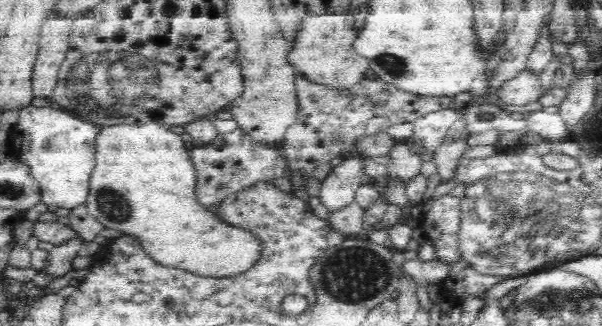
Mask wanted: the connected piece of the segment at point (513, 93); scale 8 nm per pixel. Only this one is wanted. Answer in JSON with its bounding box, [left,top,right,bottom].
[496,70,540,105]

